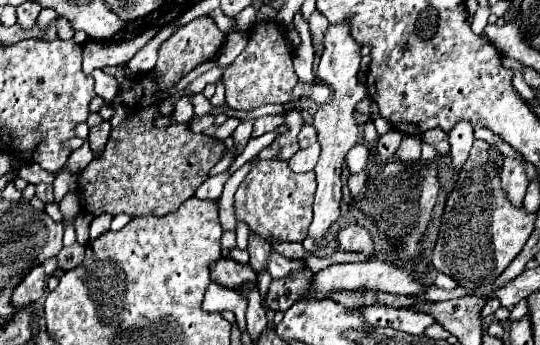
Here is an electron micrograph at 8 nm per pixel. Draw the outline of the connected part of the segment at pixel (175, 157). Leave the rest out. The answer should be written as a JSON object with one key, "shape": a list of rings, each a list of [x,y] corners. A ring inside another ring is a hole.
{"shape":[[[200,16],[192,20],[190,24],[178,28],[168,40],[162,42],[158,50],[158,62],[148,74],[138,74],[132,78],[132,86],[128,90],[118,90],[114,100],[110,102],[114,114],[108,120],[112,130],[106,140],[106,146],[102,154],[96,154],[94,160],[78,174],[78,192],[80,192],[80,208],[82,212],[88,212],[92,216],[100,214],[128,214],[132,218],[140,216],[166,216],[178,210],[178,206],[192,198],[196,188],[208,180],[210,170],[222,160],[226,146],[220,140],[214,140],[212,136],[206,134],[194,134],[188,124],[174,124],[172,114],[164,116],[160,114],[160,106],[170,100],[168,90],[172,90],[178,80],[194,70],[198,64],[210,60],[212,56],[218,54],[220,46],[224,44],[226,34],[218,30],[214,20],[210,16]]]}

